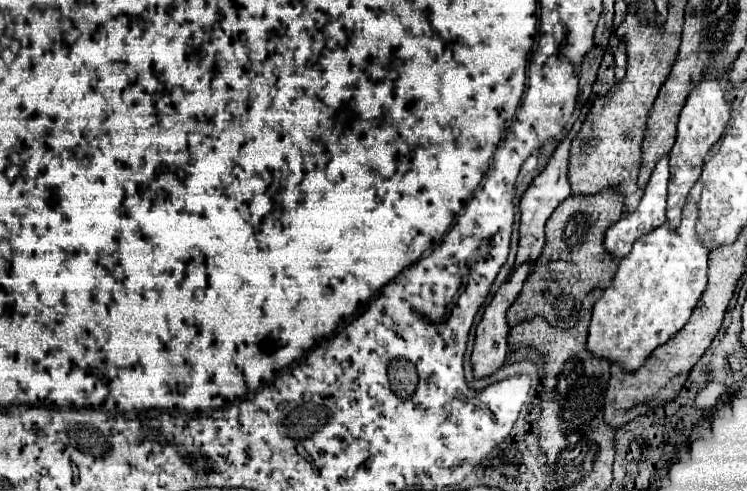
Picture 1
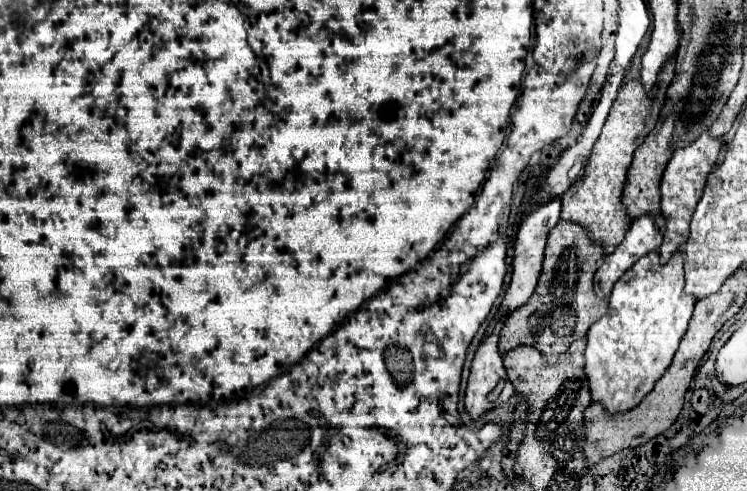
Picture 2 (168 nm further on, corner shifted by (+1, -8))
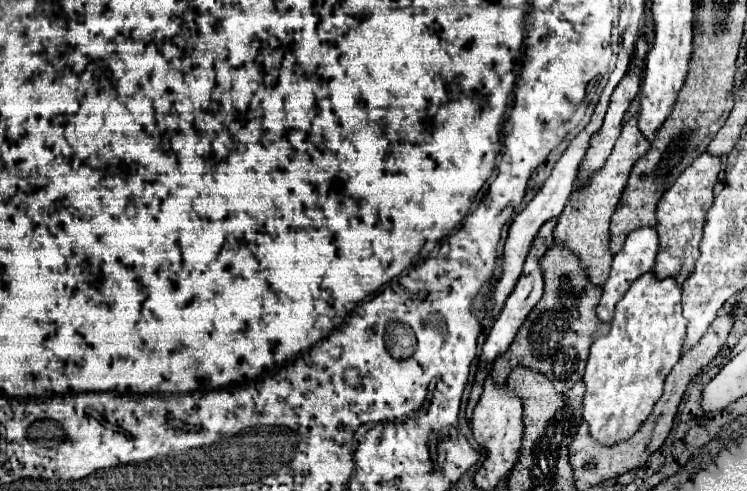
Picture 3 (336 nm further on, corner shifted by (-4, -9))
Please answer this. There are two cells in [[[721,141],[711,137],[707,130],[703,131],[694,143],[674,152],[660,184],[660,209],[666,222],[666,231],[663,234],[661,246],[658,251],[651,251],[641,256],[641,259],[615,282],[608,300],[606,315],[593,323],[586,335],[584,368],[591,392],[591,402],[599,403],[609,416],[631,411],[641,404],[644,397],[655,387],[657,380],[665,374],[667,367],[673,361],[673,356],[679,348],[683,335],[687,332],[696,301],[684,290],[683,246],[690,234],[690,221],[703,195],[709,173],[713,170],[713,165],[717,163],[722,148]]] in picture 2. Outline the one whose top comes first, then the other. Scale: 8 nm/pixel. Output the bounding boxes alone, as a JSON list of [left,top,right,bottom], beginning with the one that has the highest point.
[[657,130,722,264],[584,250,696,415]]

